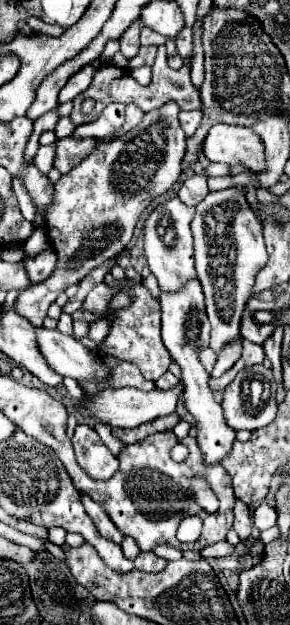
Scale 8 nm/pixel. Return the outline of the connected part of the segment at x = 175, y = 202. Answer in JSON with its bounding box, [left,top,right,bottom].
[144,198,196,292]

